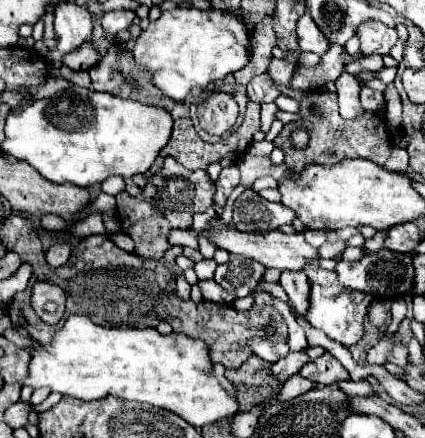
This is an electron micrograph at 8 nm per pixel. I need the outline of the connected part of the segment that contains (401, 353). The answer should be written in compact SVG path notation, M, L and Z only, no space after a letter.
M383 339L367 351L367 363L377 363L377 365L395 363L395 365L405 367L407 365L407 347L401 345L399 341Z

